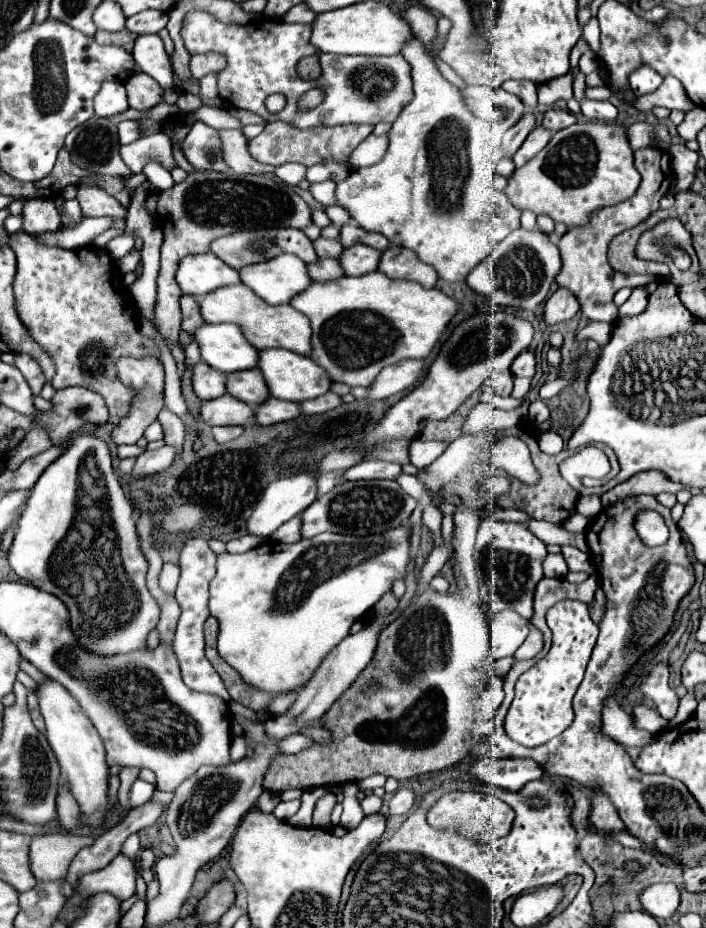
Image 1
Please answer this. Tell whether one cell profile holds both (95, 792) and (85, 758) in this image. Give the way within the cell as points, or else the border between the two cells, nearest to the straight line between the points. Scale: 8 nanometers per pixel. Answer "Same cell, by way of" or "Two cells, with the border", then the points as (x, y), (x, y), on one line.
Same cell, by way of (91, 775)

